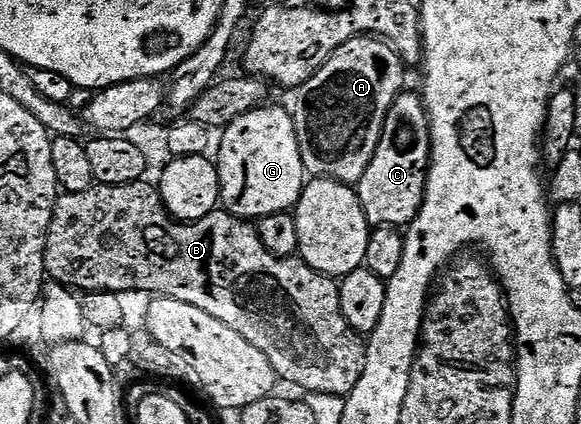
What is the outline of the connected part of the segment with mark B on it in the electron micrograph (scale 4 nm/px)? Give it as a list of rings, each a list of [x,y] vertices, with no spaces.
[[[143,180],[132,184],[124,184],[123,186],[98,184],[86,193],[63,193],[56,203],[54,219],[50,222],[50,233],[46,235],[47,275],[55,283],[73,288],[78,292],[110,290],[113,294],[125,295],[126,290],[143,290],[144,293],[150,294],[149,296],[184,300],[184,304],[192,304],[192,308],[201,308],[204,312],[208,312],[208,316],[216,316],[216,320],[220,320],[220,324],[228,324],[228,328],[232,328],[232,332],[240,332],[240,336],[244,336],[244,340],[248,340],[248,344],[260,348],[260,352],[264,352],[264,356],[268,356],[275,374],[283,383],[291,382],[292,385],[299,386],[299,391],[312,394],[349,396],[356,388],[356,384],[362,378],[364,371],[366,371],[368,350],[358,331],[346,319],[339,283],[333,277],[316,272],[301,260],[295,260],[293,257],[278,257],[273,254],[263,244],[257,225],[251,224],[245,218],[238,218],[229,212],[215,212],[199,222],[175,222],[163,205],[159,187],[157,185],[149,186],[148,183],[149,181]]]

